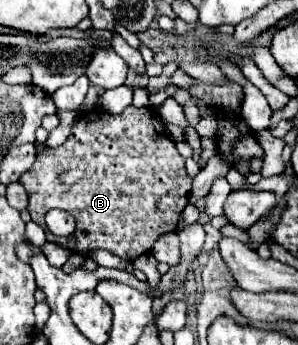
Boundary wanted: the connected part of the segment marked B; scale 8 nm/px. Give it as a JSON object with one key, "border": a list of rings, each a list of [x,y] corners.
{"border":[[[126,107],[120,115],[108,115],[106,111],[82,113],[74,123],[68,139],[56,147],[44,147],[36,153],[36,163],[30,171],[20,177],[20,183],[28,191],[28,211],[32,221],[44,227],[44,215],[50,209],[64,209],[76,219],[76,231],[66,237],[52,235],[46,229],[46,237],[78,255],[90,255],[96,249],[106,249],[116,257],[134,261],[136,257],[148,253],[152,243],[170,231],[176,231],[178,219],[188,205],[188,193],[192,189],[192,179],[184,169],[184,157],[178,153],[176,143],[164,135],[164,125],[150,107]]]}

